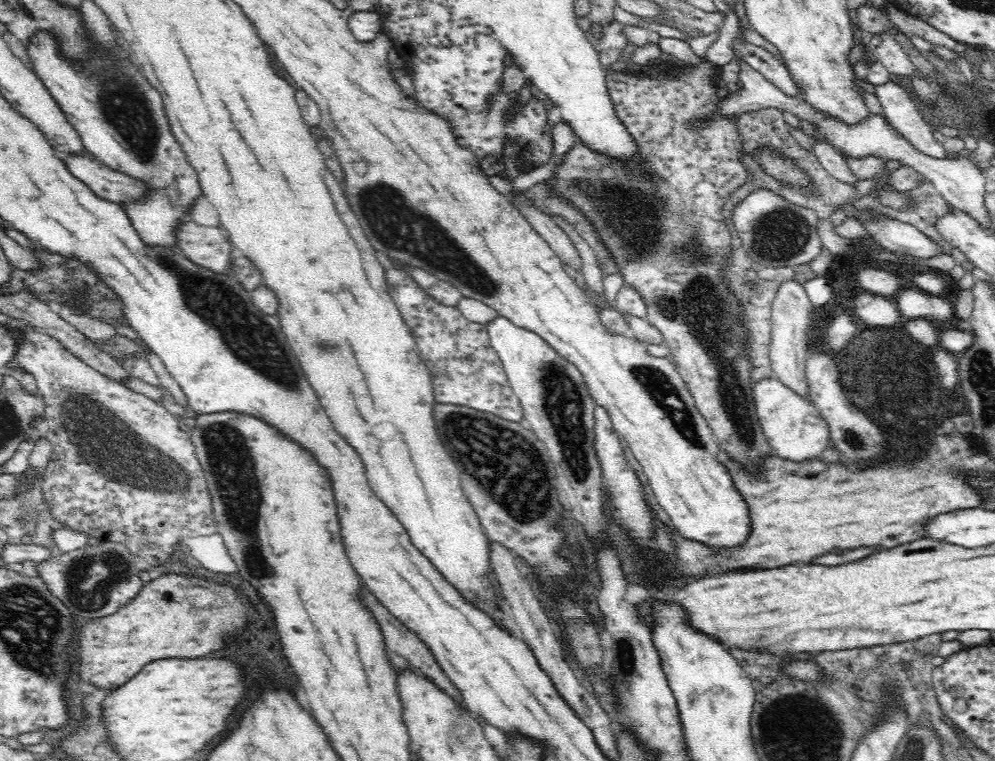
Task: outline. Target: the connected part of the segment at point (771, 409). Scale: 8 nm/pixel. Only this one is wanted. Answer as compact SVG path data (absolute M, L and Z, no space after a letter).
M773 376L752 384L751 395L754 397L762 432L778 457L806 461L807 457L824 456L830 450L832 441L827 422L821 416L820 409L808 399L804 399Z

